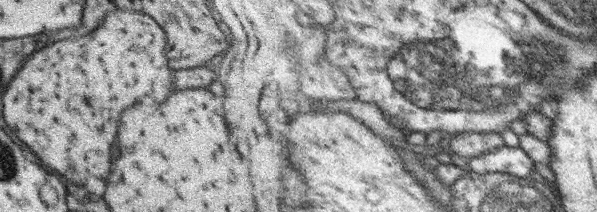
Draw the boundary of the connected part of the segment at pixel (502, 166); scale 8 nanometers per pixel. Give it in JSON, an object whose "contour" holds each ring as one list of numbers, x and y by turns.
{"contour":[[501,146,496,150,481,154,470,161,471,171,477,174,485,173,507,173,514,177,530,180,530,173,535,171,533,158,521,147]]}

